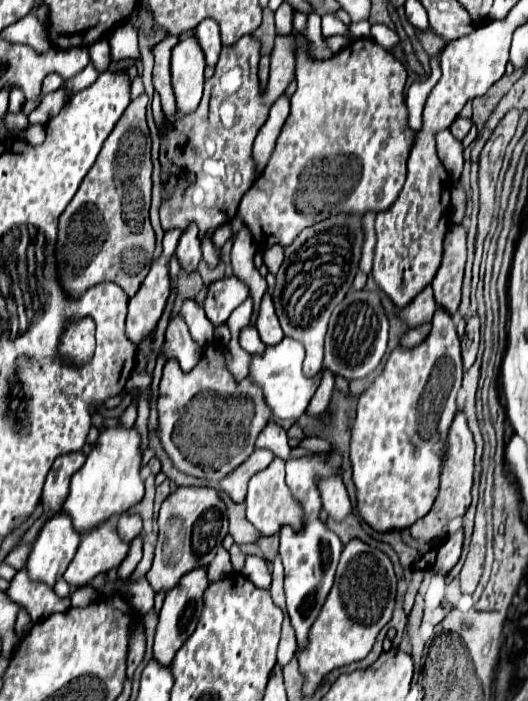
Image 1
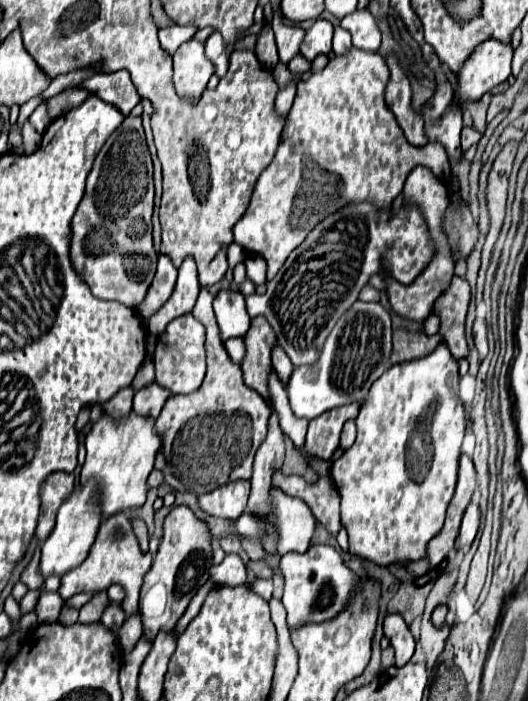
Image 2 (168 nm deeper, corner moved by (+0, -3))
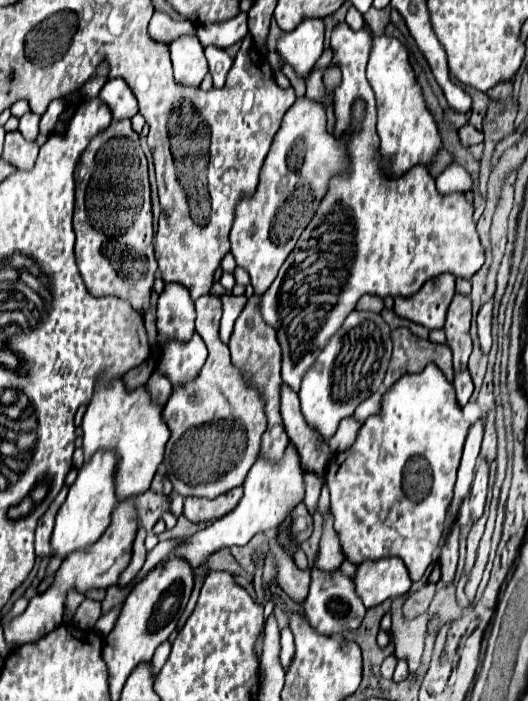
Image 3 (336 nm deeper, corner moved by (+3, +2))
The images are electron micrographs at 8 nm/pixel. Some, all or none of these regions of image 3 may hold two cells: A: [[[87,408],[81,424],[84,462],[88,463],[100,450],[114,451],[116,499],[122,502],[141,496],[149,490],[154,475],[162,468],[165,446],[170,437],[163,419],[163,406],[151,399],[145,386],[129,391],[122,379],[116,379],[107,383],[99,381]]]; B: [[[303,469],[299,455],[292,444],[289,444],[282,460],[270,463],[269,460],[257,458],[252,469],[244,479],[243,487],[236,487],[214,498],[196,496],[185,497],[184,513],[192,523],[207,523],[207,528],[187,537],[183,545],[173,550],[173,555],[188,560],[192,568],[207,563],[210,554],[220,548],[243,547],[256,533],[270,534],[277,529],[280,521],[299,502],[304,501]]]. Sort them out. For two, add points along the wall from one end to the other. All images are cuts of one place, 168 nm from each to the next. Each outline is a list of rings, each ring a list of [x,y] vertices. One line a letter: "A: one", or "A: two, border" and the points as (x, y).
A: one
B: two, border (243, 487), (242, 496), (237, 505), (208, 524)

